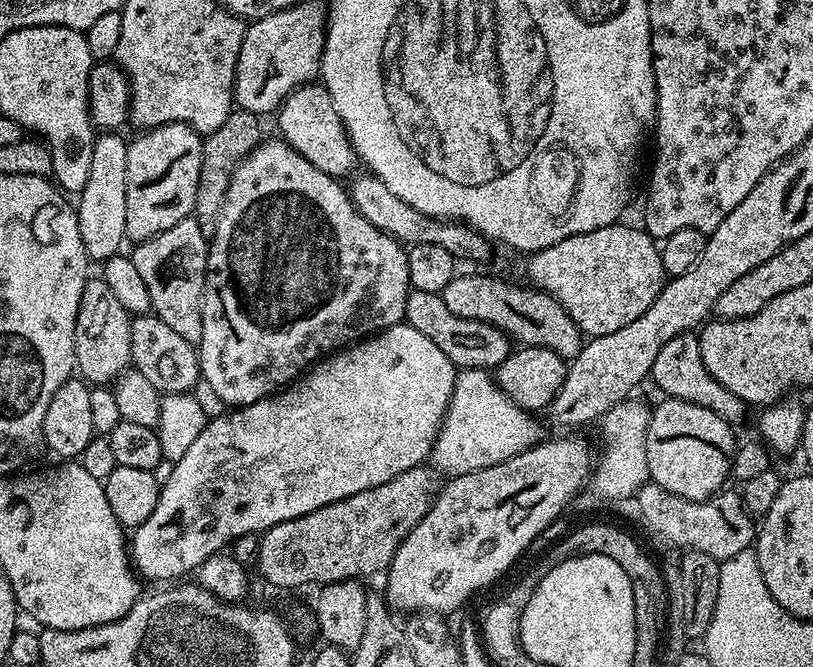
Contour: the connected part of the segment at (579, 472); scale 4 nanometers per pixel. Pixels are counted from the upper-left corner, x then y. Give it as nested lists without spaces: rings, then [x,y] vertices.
[[[564,434],[561,440],[548,440],[534,445],[533,448],[527,448],[522,454],[518,454],[514,458],[510,458],[506,462],[498,462],[498,466],[486,466],[482,470],[474,470],[467,472],[461,476],[453,475],[448,485],[441,487],[436,493],[436,499],[432,501],[432,505],[426,510],[426,514],[422,518],[422,522],[418,522],[418,526],[414,526],[414,530],[410,530],[410,534],[406,534],[406,538],[402,542],[402,546],[398,546],[398,550],[394,554],[394,558],[390,562],[386,573],[388,579],[388,592],[386,591],[386,599],[389,608],[397,613],[403,614],[413,613],[435,613],[449,614],[455,608],[460,608],[479,588],[488,588],[516,559],[523,557],[529,550],[524,547],[527,544],[531,549],[535,540],[541,539],[546,532],[553,527],[552,524],[560,516],[560,511],[571,502],[576,496],[576,491],[580,487],[587,485],[590,480],[590,473],[594,468],[594,456],[592,460],[592,452],[588,449],[588,444],[584,440],[579,440],[576,434]]]

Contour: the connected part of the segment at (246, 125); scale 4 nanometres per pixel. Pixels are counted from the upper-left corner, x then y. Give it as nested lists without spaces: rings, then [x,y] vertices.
[[[236,108],[228,115],[226,122],[222,122],[222,126],[218,126],[218,130],[207,133],[202,150],[202,170],[198,174],[198,194],[194,198],[192,207],[198,226],[202,226],[204,236],[211,238],[214,234],[218,214],[234,170],[248,157],[249,152],[254,151],[262,143],[260,124],[262,124],[261,117]]]

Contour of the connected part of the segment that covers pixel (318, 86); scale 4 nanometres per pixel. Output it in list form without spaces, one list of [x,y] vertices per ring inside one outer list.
[[[323,83],[303,84],[301,88],[292,91],[280,105],[279,116],[279,135],[291,148],[298,150],[306,162],[318,166],[318,170],[344,178],[344,175],[347,177],[353,171],[352,167],[357,167],[358,157],[352,149],[352,143],[348,141],[348,131],[344,129],[342,118],[338,118],[338,110],[334,110],[334,102]]]

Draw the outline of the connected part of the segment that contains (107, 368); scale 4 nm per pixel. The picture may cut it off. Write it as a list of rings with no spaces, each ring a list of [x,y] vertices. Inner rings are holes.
[[[90,278],[82,290],[78,318],[74,326],[74,354],[79,375],[89,385],[108,386],[131,365],[130,313],[102,278]]]

